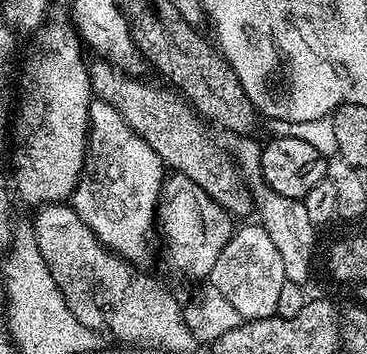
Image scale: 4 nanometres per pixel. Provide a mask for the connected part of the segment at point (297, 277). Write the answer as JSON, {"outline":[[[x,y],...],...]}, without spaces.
{"outline":[[[242,135],[237,140],[238,144],[231,148],[232,155],[239,165],[239,171],[246,185],[253,193],[256,219],[261,228],[267,230],[267,234],[271,234],[271,242],[275,242],[279,250],[279,258],[283,258],[286,281],[290,284],[304,285],[305,279],[309,276],[309,267],[313,264],[313,251],[317,248],[318,229],[307,215],[307,206],[304,202],[275,194],[275,190],[265,185],[265,180],[261,177],[262,145],[256,144],[253,140],[255,139],[252,135]]]}

